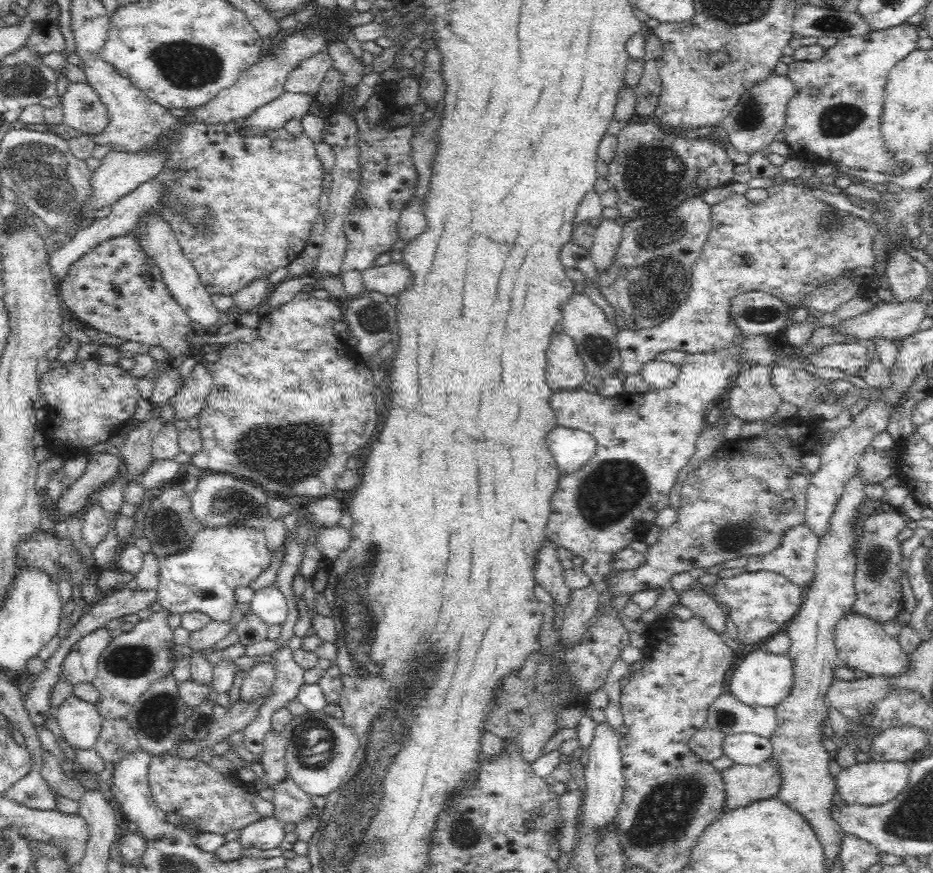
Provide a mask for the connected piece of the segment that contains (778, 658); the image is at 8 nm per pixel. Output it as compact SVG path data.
M757 650L746 654L736 666L730 680L730 693L746 706L774 708L791 694L794 684L794 663L789 653L774 654Z

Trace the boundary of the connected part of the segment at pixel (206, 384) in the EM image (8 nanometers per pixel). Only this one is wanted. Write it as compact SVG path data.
M197 363L183 385L169 400L176 414L169 421L189 420L197 416L202 408L204 408L204 404L206 404L212 389L212 375L208 372L204 363Z

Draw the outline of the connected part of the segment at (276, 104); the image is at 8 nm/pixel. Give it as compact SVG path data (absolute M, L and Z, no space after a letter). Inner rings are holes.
M283 91L278 98L256 108L244 121L247 127L240 132L260 132L282 128L288 120L301 120L312 104L312 95Z

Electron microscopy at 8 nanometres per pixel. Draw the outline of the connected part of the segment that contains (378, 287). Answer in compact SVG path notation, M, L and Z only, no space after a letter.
M391 262L382 267L373 267L364 272L365 293L376 291L384 296L398 296L413 286L412 272L400 262Z

